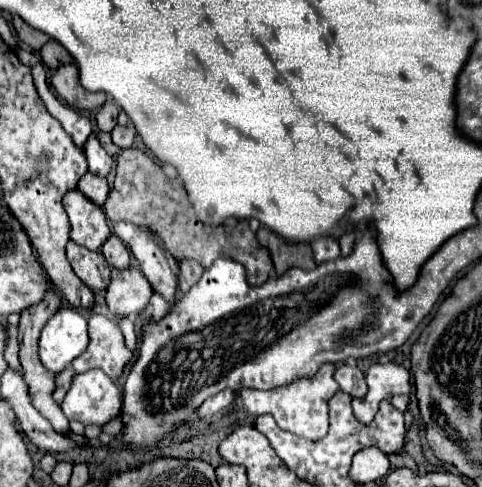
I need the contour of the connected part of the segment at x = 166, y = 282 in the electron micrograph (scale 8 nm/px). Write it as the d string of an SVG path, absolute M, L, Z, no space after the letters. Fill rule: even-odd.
M125 221L113 225L113 233L129 245L133 257L139 261L139 269L149 279L153 289L157 289L167 299L167 303L173 305L179 265L175 257L165 249L163 241L155 233Z

